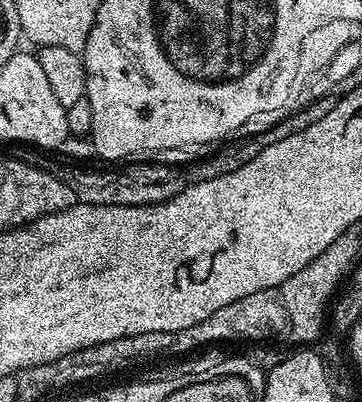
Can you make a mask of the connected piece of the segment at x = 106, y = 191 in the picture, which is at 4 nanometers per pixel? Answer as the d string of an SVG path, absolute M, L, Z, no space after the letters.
M323 94L316 102L308 101L300 110L296 110L286 119L275 125L271 129L261 133L261 140L253 140L249 137L249 144L243 143L243 148L238 150L234 144L225 148L223 160L219 158L213 164L204 164L201 160L201 168L197 170L197 180L181 180L179 184L113 184L113 168L103 168L103 170L90 170L87 166L78 166L77 163L71 162L68 166L58 167L57 173L59 178L73 188L76 199L89 204L105 204L106 206L148 206L169 200L177 196L185 187L197 184L201 180L213 180L213 176L221 176L241 168L241 164L249 164L257 152L269 148L269 144L277 144L277 140L285 140L285 136L293 136L293 132L301 132L301 128L309 128L309 124L314 124L316 120L321 120L324 116L329 116L335 107L336 95Z

